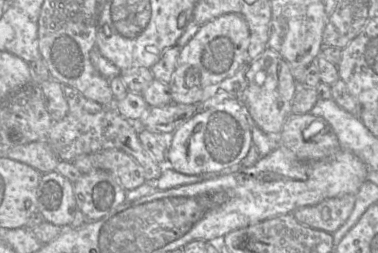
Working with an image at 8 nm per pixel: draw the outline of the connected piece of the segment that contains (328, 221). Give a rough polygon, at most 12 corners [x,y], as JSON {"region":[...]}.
{"region":[[356,194],[296,209],[308,227],[333,234],[351,214]]}

